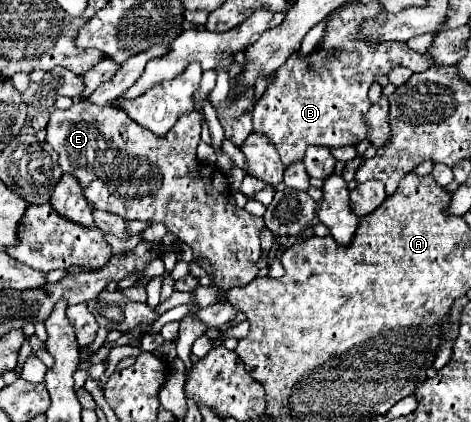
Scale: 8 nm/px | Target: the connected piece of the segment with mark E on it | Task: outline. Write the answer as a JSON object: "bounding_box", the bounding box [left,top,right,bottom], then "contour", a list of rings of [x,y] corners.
{"bounding_box":[46,101,264,291],"contour":[[[80,101],[66,111],[54,111],[54,117],[46,127],[46,141],[58,153],[62,171],[74,175],[76,181],[80,181],[88,203],[92,203],[96,209],[116,213],[126,221],[138,219],[148,223],[164,223],[174,237],[190,245],[194,259],[210,261],[212,283],[228,291],[234,287],[244,287],[256,277],[256,261],[262,255],[260,231],[264,227],[264,221],[262,217],[254,217],[230,203],[228,181],[222,171],[218,171],[214,165],[204,165],[204,169],[200,169],[200,163],[196,159],[200,129],[202,115],[198,111],[192,111],[188,115],[182,115],[168,135],[158,137],[134,123],[122,109]]]}

